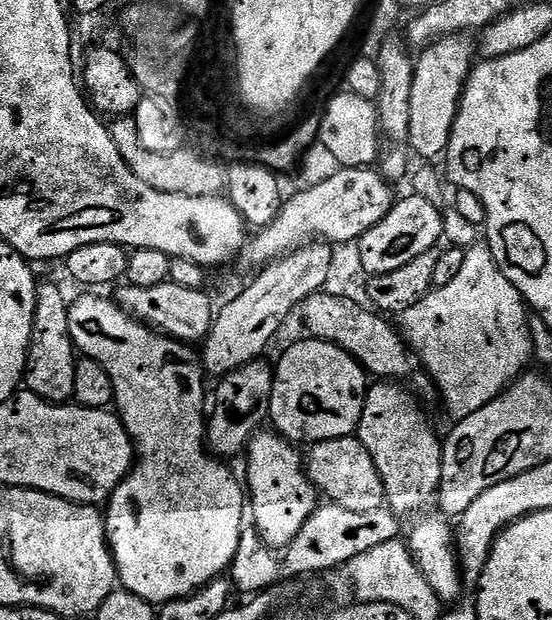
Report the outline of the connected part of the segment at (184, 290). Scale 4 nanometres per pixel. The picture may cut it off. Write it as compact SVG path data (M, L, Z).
M167 280L159 283L159 287L135 287L125 283L117 291L115 300L124 313L131 315L136 321L142 321L149 328L165 334L166 337L173 337L177 341L186 343L194 343L193 341L201 343L213 326L215 304L213 305L205 289L191 291L187 287L179 287L179 283Z

